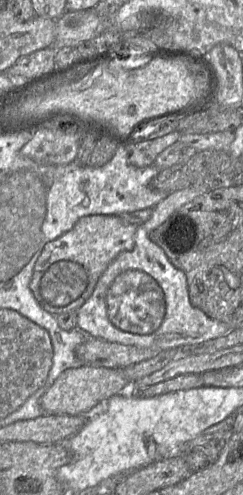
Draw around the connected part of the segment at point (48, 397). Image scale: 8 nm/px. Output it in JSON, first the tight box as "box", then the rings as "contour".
{"box":[41,365,129,415],"contour":[[[82,365],[63,371],[53,385],[41,398],[41,407],[50,415],[83,415],[99,402],[106,402],[110,397],[126,391],[129,380],[123,368],[106,368]]]}

